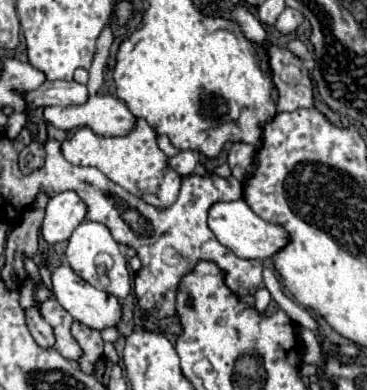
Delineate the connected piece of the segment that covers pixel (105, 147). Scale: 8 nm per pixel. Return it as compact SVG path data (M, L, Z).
M140 120L138 128L128 136L116 138L102 138L90 128L80 128L72 138L62 142L62 156L70 164L94 166L102 170L112 182L156 208L170 208L178 198L182 176L168 164L168 156L158 148L156 132L148 126L146 120Z

